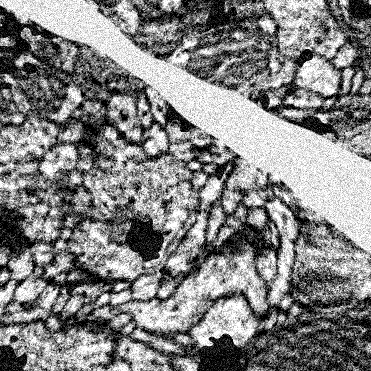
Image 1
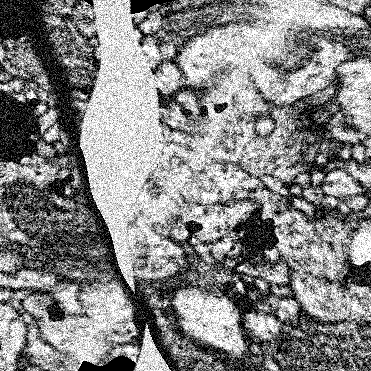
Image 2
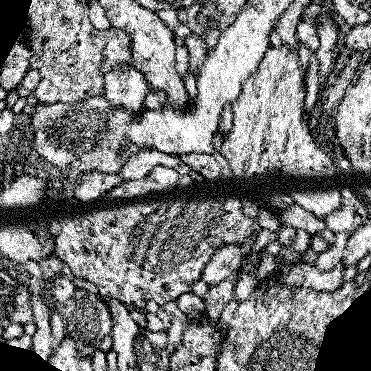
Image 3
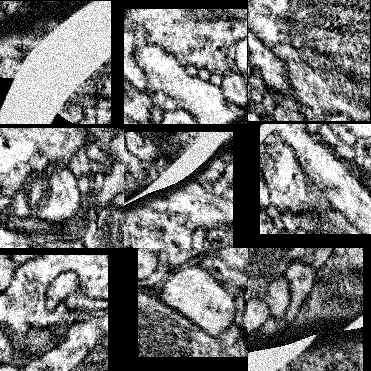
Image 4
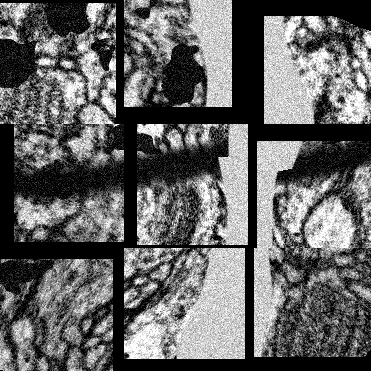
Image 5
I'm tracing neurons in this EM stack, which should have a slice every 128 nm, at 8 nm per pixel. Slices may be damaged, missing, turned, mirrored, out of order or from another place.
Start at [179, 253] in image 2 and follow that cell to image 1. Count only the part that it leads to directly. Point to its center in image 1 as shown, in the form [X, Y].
[237, 264]

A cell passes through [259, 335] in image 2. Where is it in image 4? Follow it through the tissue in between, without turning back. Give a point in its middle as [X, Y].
[238, 253]

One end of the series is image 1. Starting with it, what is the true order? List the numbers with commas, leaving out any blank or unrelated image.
1, 3, 4, 5, 2

